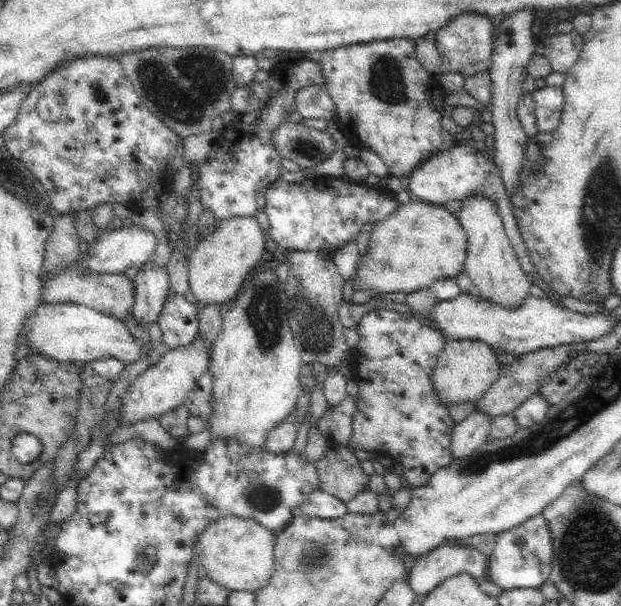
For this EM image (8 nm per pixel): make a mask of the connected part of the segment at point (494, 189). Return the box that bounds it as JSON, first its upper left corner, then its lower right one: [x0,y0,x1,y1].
[408,139,605,314]

